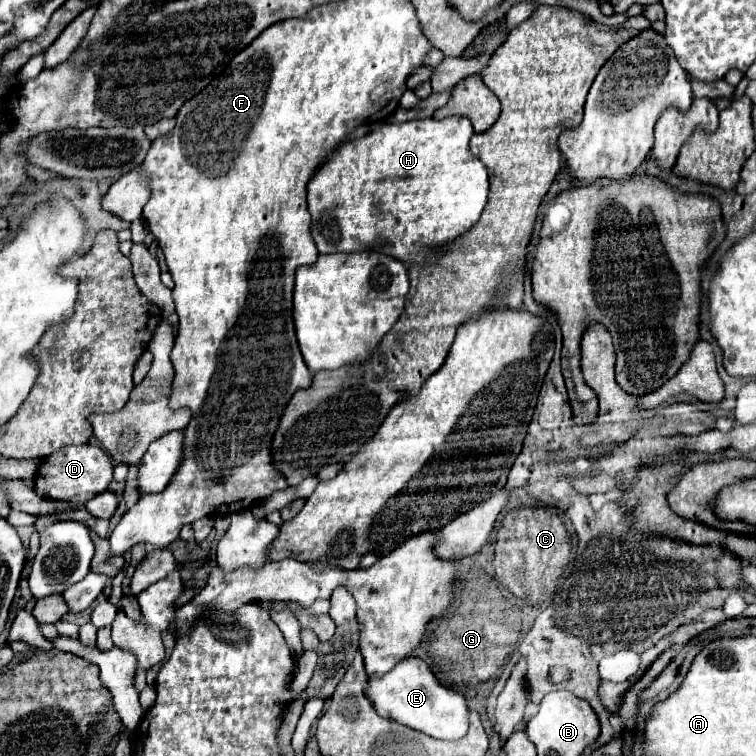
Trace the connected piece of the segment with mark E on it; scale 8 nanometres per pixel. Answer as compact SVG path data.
M404 658L390 672L368 676L364 692L378 714L402 722L404 726L410 726L432 738L460 740L468 730L468 706L464 696L442 686L430 672L428 664L420 658Z

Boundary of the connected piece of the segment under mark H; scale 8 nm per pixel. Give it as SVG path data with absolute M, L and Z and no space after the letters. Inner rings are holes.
M448 116L444 120L424 118L424 120L410 120L410 122L382 122L366 136L342 142L340 146L332 148L332 152L328 152L326 160L318 166L318 170L314 172L314 176L308 182L308 212L312 216L310 234L318 246L318 252L358 252L358 250L378 248L380 244L390 242L390 254L394 258L402 260L406 266L432 260L434 252L430 252L432 248L428 248L428 246L442 246L446 242L452 242L466 230L470 230L478 222L478 218L486 206L486 200L488 200L488 186L490 186L488 170L486 170L484 162L470 152L468 142L470 142L472 134L474 134L472 122L466 116Z

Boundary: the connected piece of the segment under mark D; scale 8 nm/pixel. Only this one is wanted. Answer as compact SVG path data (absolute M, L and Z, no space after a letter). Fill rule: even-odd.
M80 444L80 446L64 446L62 450L46 456L40 462L40 468L34 476L34 492L38 496L70 500L70 502L88 502L96 494L108 490L112 482L112 460L110 456L96 444Z

